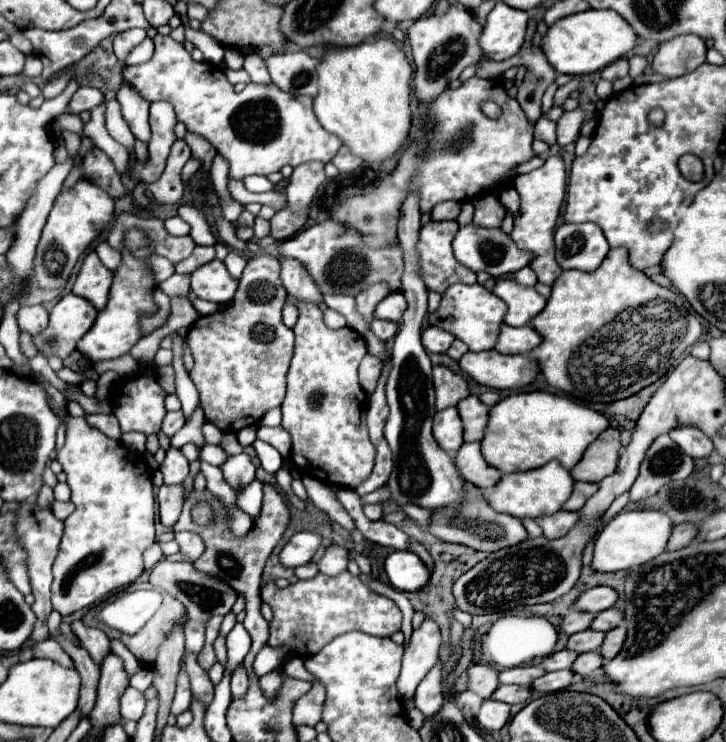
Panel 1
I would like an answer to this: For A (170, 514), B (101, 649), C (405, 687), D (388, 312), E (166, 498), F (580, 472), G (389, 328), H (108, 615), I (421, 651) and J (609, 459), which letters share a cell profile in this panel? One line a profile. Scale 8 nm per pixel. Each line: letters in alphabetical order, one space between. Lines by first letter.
A E
B
C I
D
F J
G
H

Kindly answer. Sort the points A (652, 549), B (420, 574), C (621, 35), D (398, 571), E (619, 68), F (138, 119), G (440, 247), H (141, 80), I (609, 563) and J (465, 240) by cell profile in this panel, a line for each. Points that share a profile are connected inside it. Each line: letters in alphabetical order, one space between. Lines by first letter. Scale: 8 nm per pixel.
A I
B D
C
E
F
G
H
J

